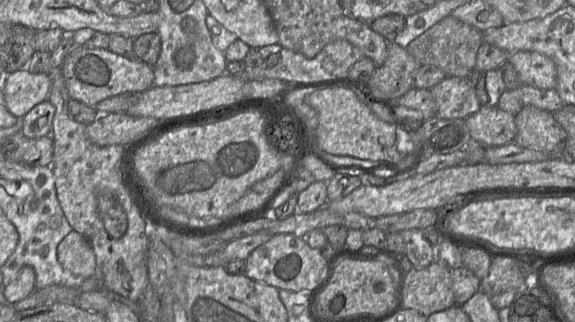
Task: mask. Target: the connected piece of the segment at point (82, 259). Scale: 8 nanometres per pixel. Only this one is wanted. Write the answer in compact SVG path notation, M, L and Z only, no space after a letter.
M72 230L57 247L59 263L76 276L90 277L96 274L96 259L92 246L80 233Z

